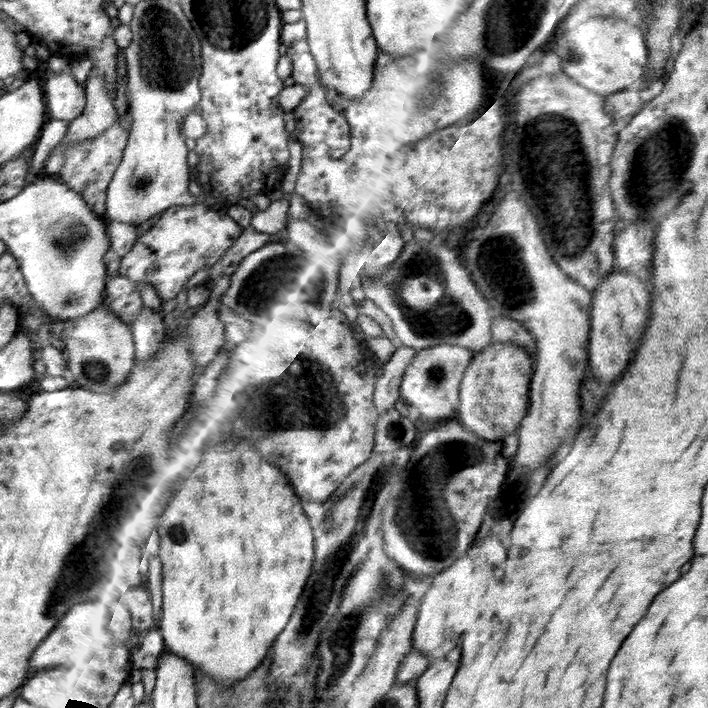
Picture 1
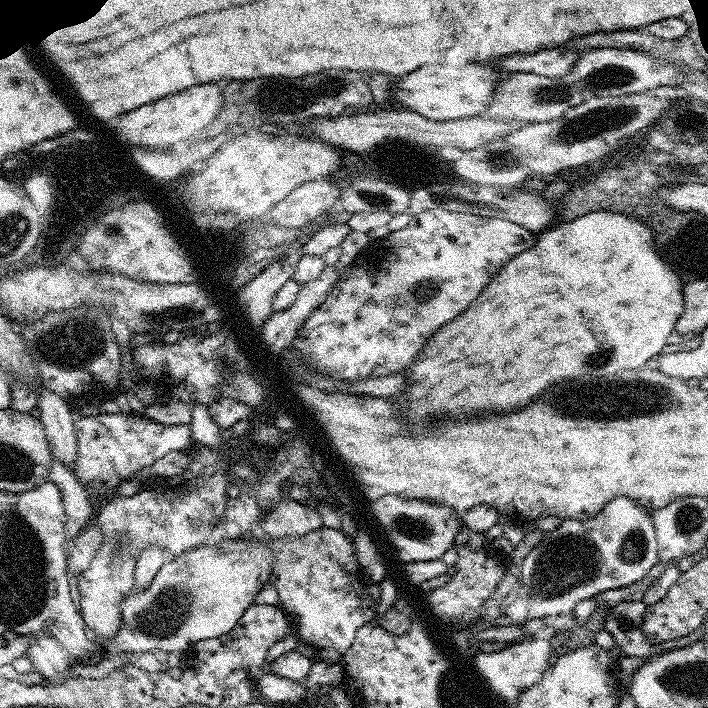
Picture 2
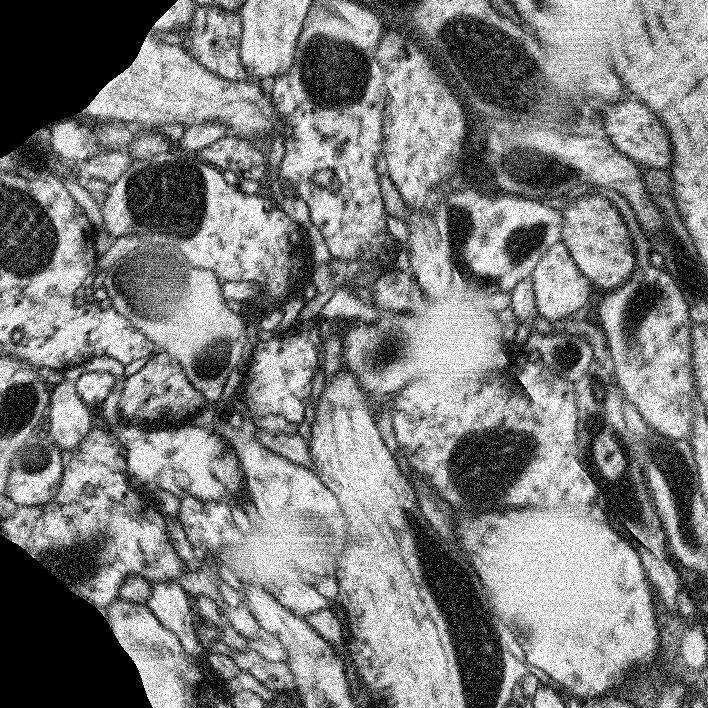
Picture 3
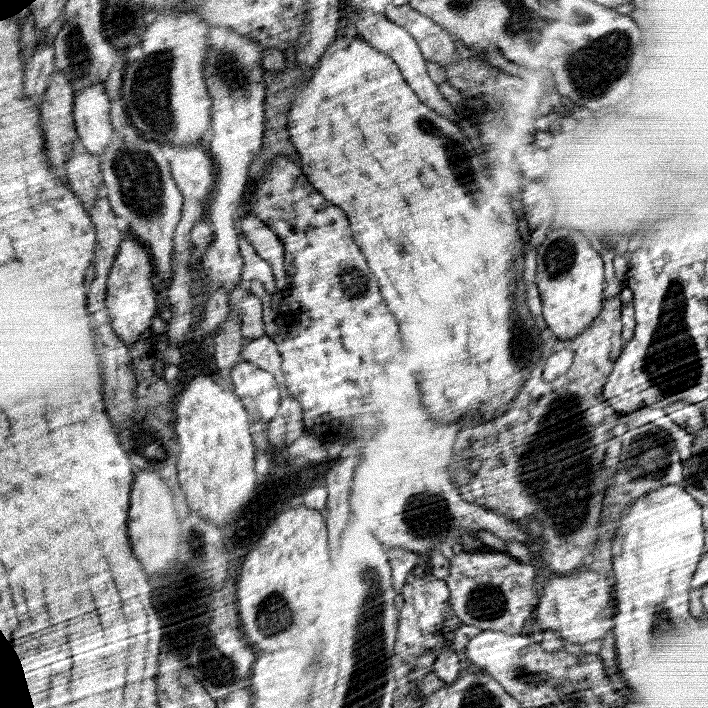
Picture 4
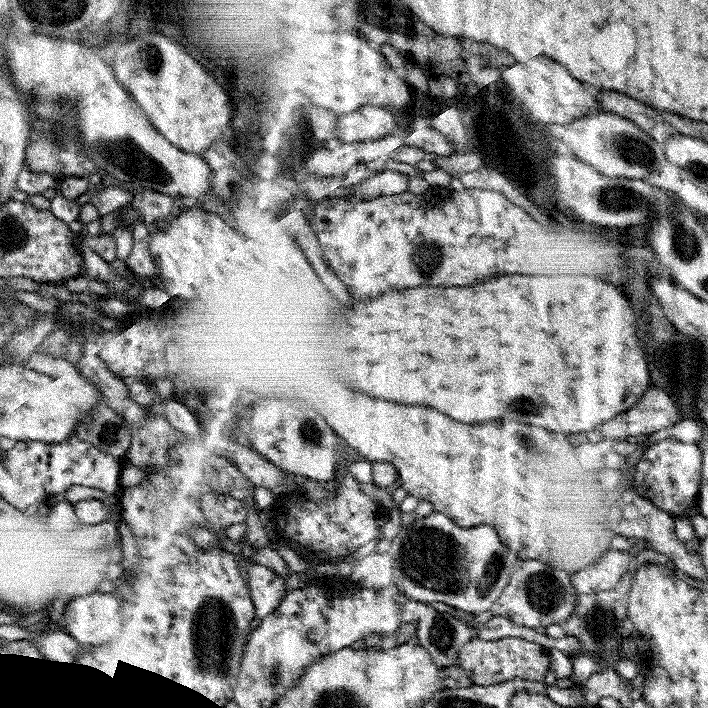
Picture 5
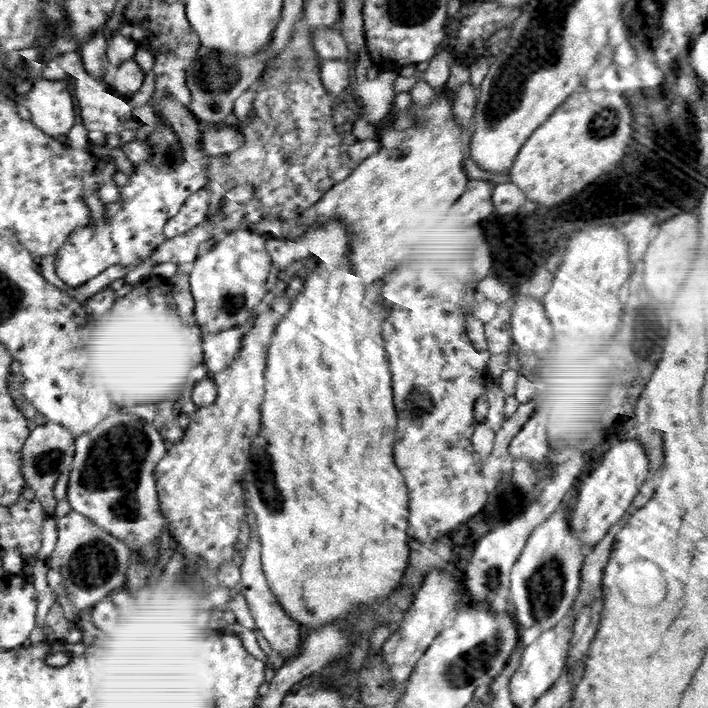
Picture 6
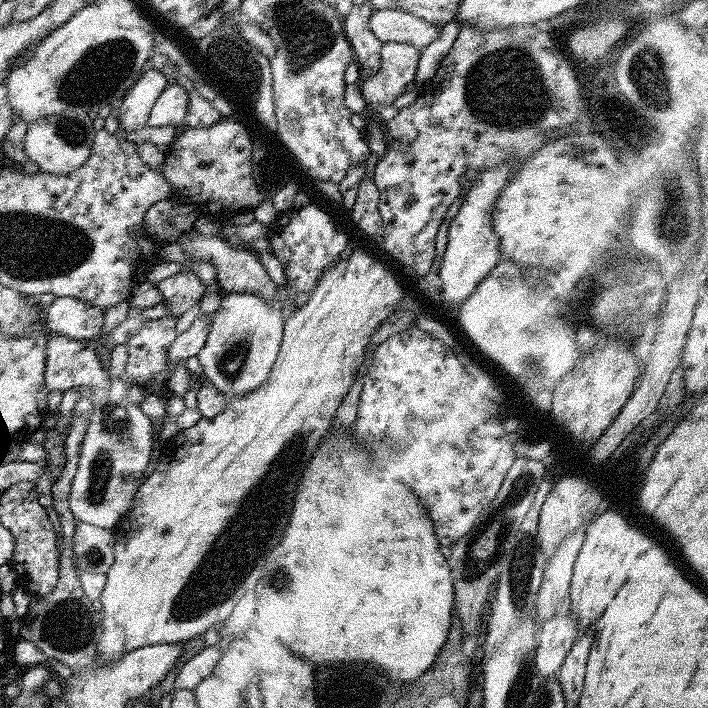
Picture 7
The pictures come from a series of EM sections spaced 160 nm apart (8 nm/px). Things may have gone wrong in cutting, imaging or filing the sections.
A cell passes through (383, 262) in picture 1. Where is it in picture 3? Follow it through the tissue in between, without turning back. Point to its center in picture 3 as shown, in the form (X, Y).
(430, 253)

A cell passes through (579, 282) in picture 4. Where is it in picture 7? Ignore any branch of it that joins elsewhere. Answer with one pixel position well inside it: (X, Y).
(246, 339)

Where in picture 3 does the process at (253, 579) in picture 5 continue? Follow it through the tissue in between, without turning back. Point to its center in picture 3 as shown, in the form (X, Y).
(170, 606)

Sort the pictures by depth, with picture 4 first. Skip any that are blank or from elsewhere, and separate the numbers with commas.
4, 6, 5, 2, 7, 3, 1

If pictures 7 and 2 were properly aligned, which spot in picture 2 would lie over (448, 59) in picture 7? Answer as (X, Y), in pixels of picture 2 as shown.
(73, 393)

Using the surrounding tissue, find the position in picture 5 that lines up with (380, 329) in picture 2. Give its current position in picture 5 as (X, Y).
(393, 261)

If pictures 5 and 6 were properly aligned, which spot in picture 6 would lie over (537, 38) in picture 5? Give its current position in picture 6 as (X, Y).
(661, 526)

